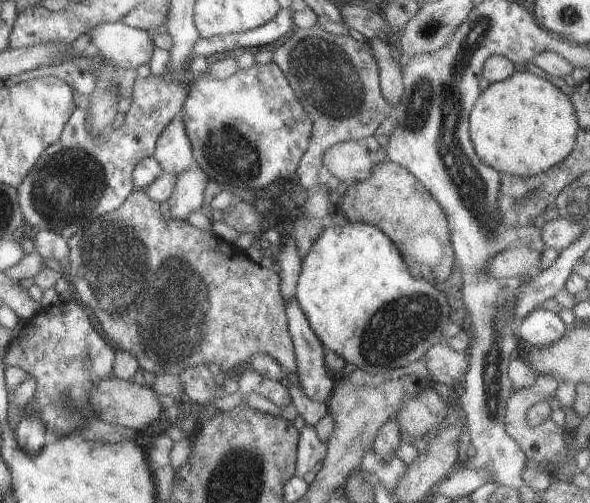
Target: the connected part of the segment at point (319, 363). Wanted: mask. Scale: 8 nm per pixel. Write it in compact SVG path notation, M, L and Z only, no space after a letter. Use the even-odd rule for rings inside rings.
M293 298L285 300L284 314L288 334L290 335L294 349L295 372L297 374L298 386L309 399L316 402L325 402L335 384L333 378L327 373L327 369L324 367L323 353L325 352L325 348L309 327L303 312L299 309L298 303Z

